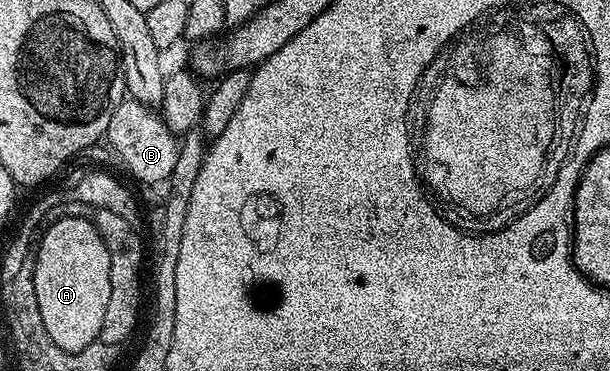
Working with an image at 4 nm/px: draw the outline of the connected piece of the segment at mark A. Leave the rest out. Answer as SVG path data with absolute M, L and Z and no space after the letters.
M58 216L46 228L38 244L34 287L35 296L39 299L39 315L43 315L43 327L47 327L47 335L51 335L51 343L55 343L55 347L78 353L100 338L103 314L107 312L107 299L111 299L111 255L104 239L88 217Z

